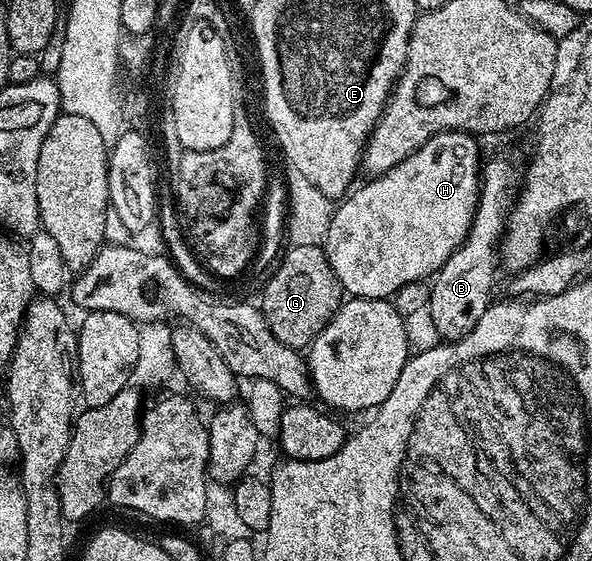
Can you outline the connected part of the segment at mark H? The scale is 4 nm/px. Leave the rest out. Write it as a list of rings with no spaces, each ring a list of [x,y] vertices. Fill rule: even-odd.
[[[461,130],[437,133],[419,151],[413,152],[402,163],[396,164],[391,171],[380,173],[376,177],[370,178],[370,182],[359,189],[354,188],[336,206],[330,225],[328,225],[328,233],[325,235],[323,248],[328,257],[328,262],[331,263],[332,270],[335,271],[337,281],[340,282],[342,290],[348,296],[375,298],[377,300],[392,298],[394,293],[397,293],[400,287],[406,286],[407,283],[426,280],[433,274],[436,274],[441,269],[443,263],[450,258],[451,254],[462,245],[467,234],[469,234],[470,225],[474,219],[474,212],[477,210],[477,201],[480,197],[481,162],[479,163],[479,151],[476,141],[478,140],[472,134],[462,133]]]

